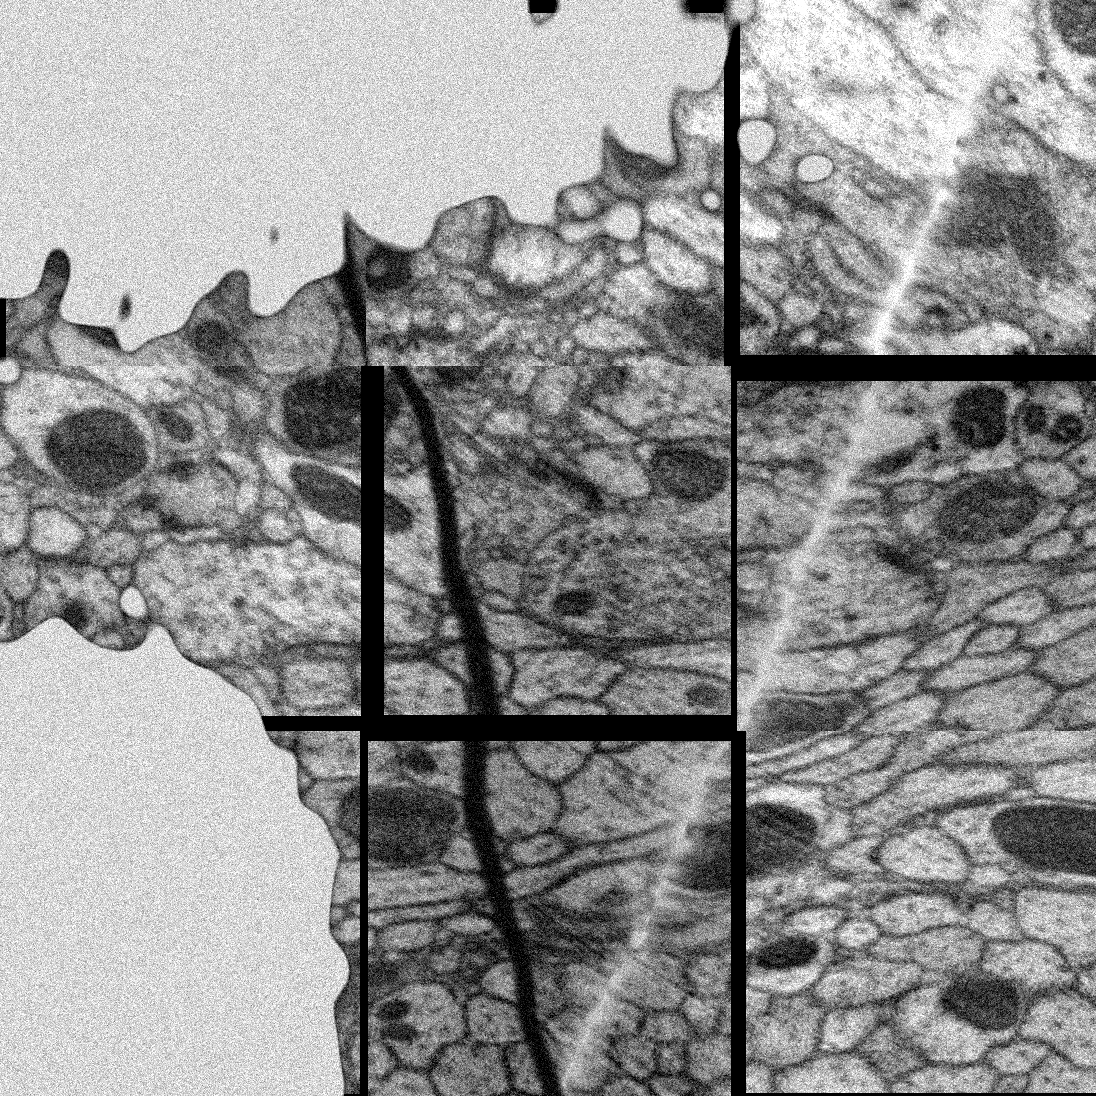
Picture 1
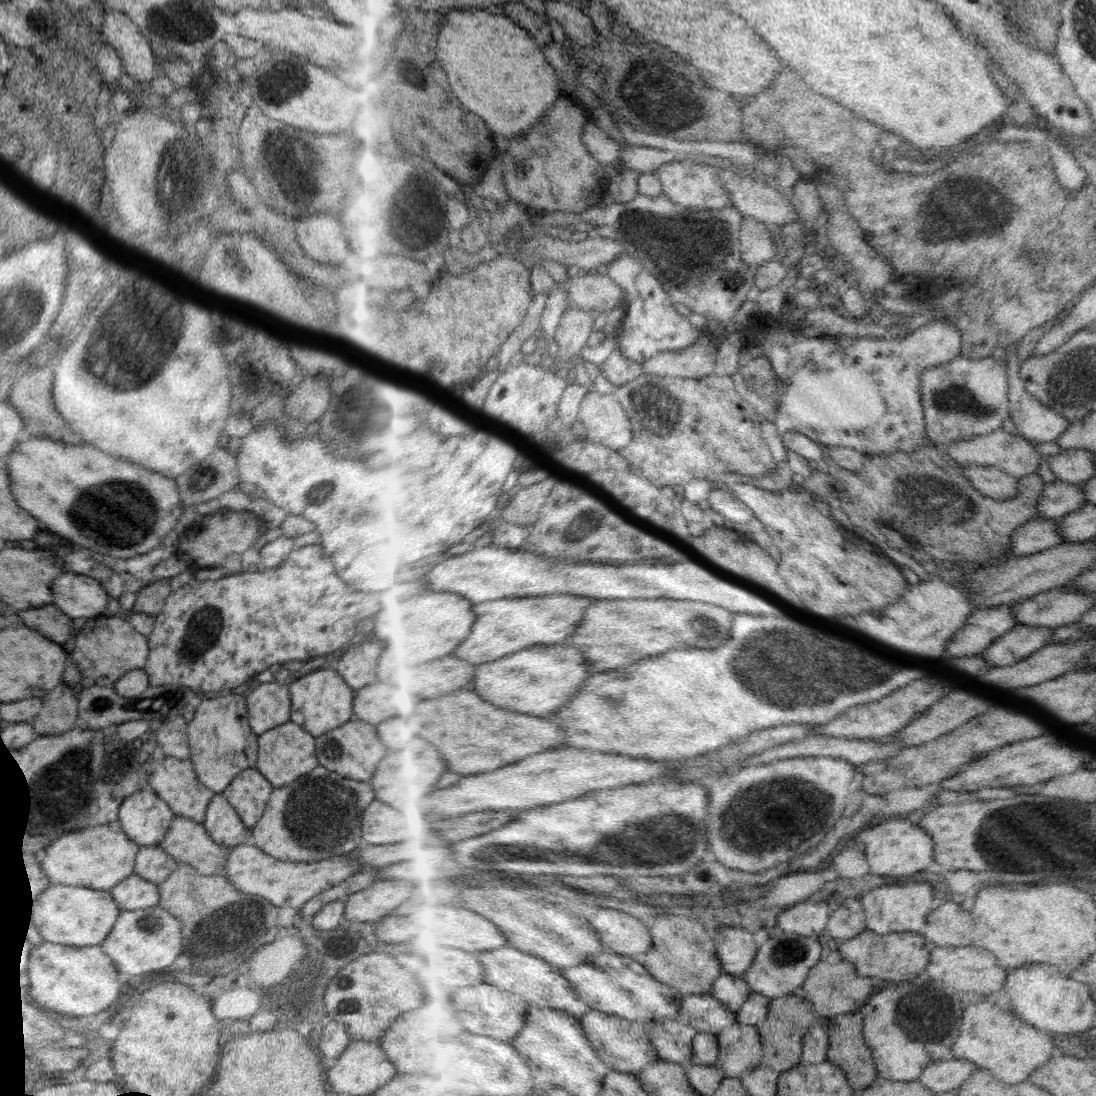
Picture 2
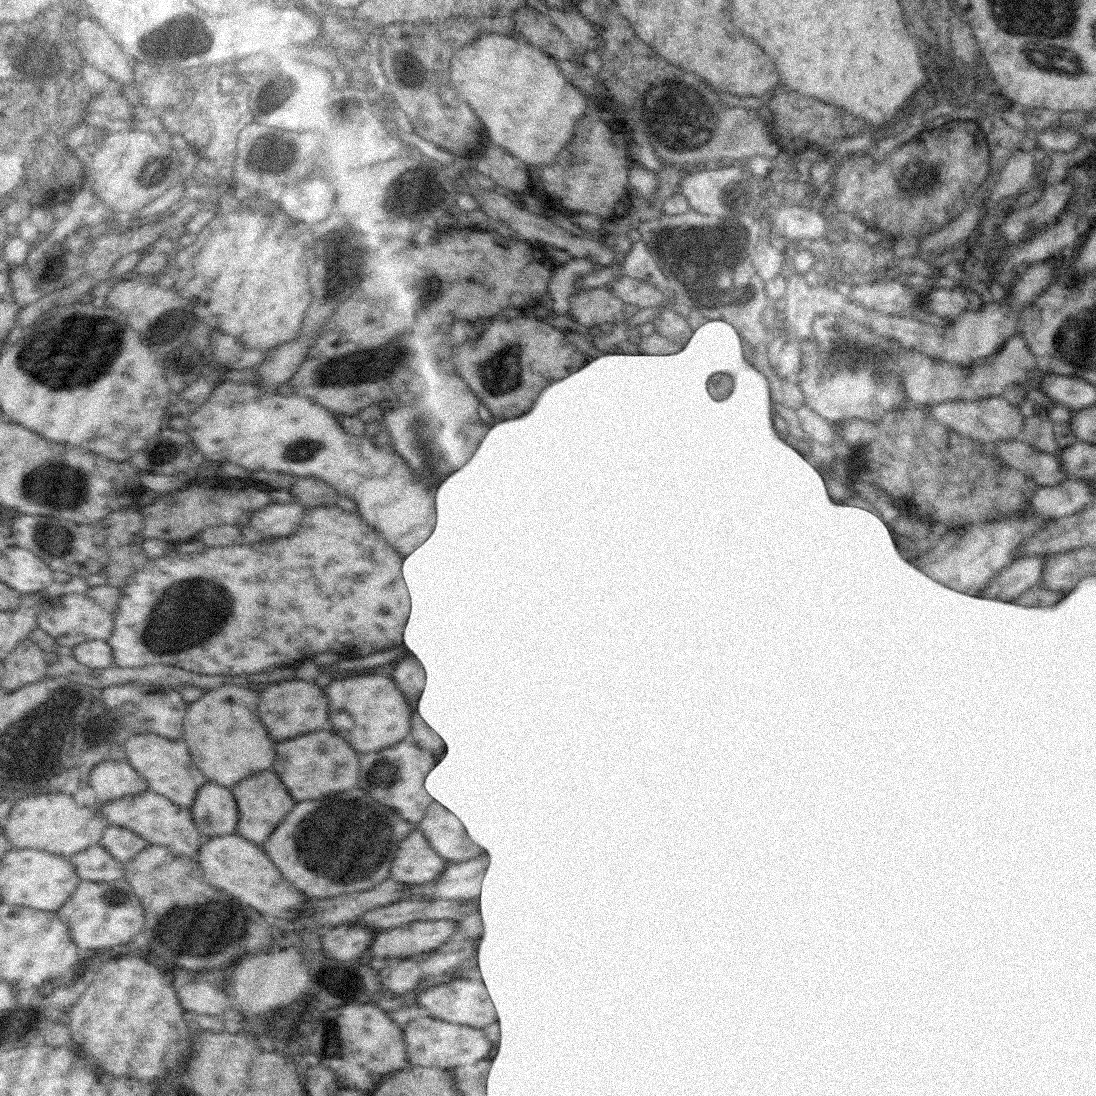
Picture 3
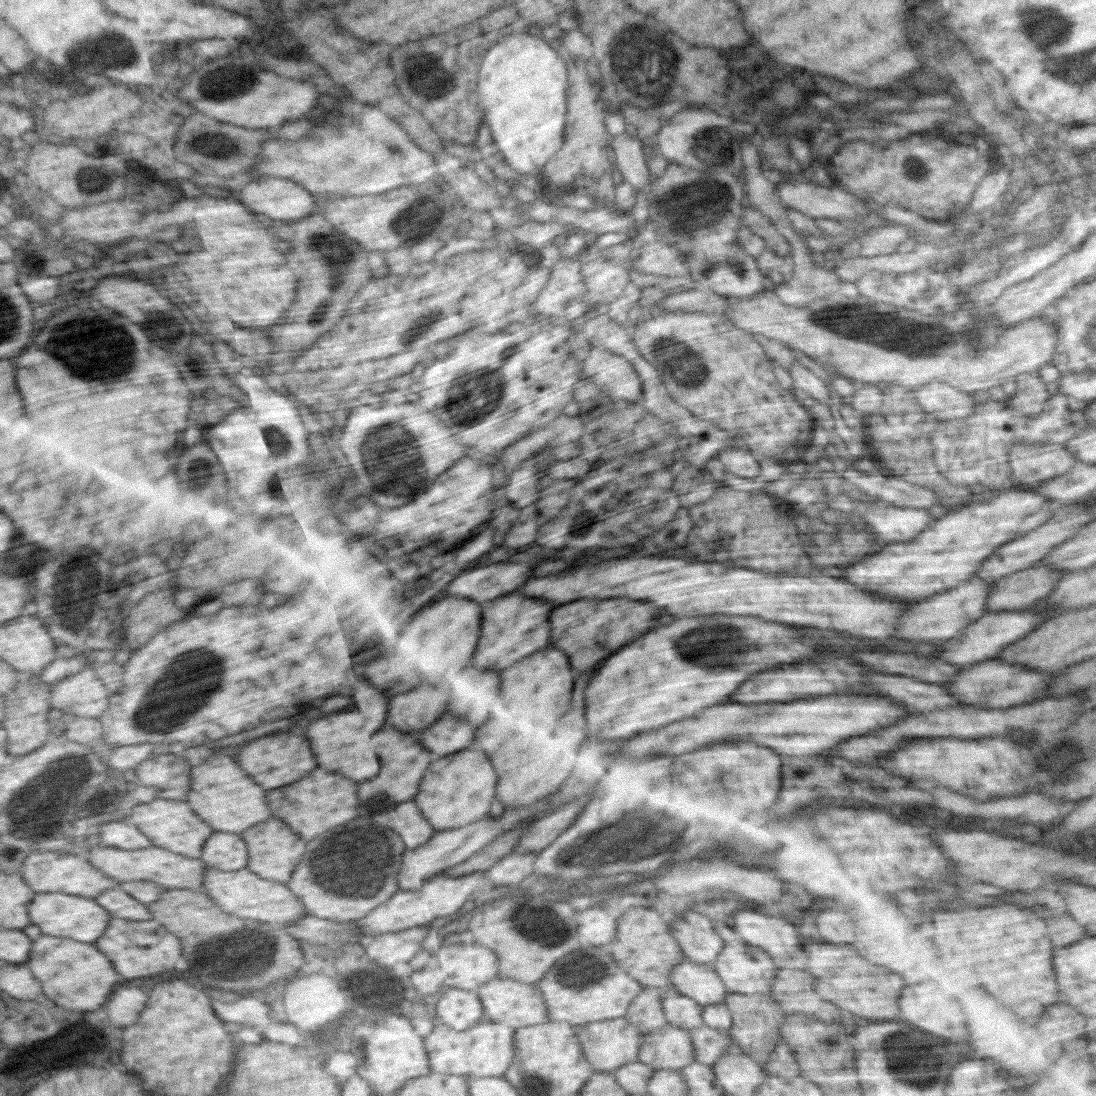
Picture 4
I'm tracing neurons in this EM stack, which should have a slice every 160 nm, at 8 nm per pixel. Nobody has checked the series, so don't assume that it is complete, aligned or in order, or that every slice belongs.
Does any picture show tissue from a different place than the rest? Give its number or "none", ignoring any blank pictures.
none

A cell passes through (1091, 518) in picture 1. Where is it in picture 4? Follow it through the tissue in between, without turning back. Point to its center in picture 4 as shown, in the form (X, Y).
(1095, 446)

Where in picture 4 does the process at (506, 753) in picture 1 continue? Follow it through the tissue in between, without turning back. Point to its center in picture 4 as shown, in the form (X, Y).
(533, 760)

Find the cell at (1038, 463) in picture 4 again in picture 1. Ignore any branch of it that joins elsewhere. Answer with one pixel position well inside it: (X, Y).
(1052, 478)

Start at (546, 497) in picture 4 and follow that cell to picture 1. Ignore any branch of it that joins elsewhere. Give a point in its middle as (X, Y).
(502, 575)

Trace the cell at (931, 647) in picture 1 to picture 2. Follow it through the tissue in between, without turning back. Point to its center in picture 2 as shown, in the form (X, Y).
(988, 624)

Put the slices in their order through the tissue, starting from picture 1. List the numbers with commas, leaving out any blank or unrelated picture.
1, 2, 3, 4

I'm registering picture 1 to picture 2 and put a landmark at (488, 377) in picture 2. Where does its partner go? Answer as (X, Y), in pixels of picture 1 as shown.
(465, 399)

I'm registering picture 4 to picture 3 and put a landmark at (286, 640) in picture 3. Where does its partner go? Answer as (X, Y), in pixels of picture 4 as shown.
(282, 694)

